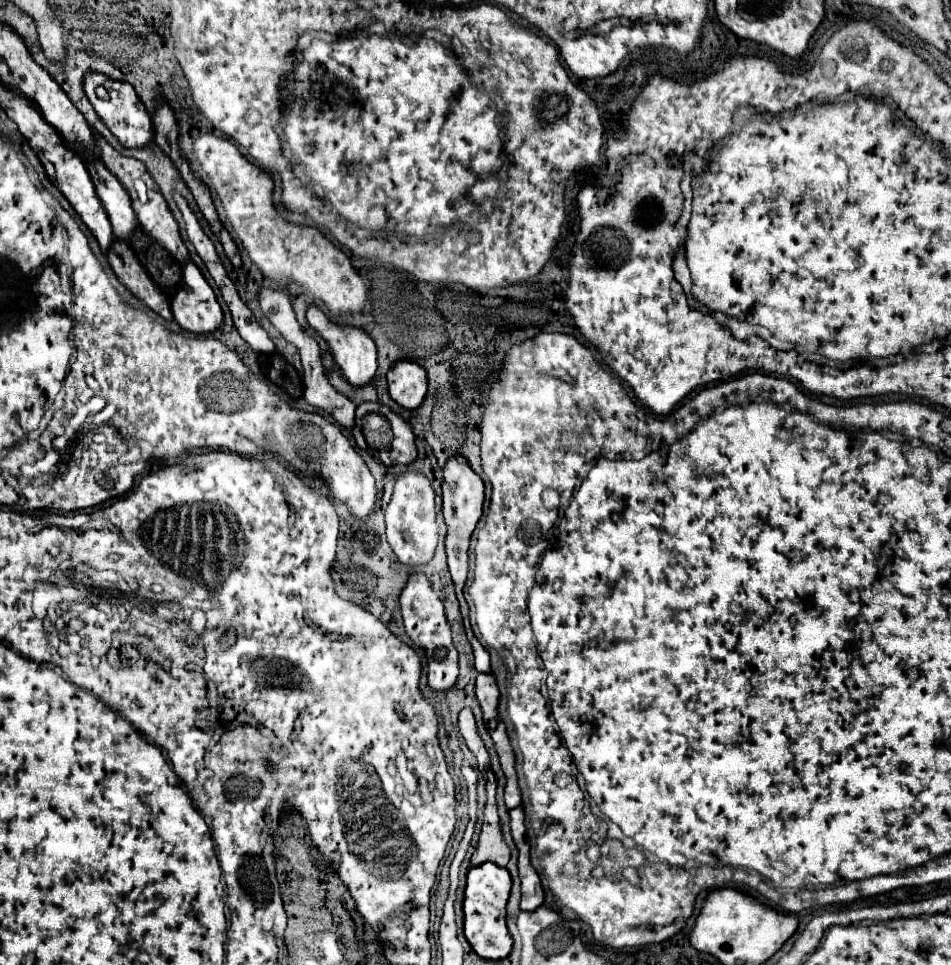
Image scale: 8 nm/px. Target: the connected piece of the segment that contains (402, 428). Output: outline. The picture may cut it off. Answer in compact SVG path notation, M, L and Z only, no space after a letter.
M385 407L385 417L391 423L393 441L391 441L389 449L377 451L377 457L383 463L401 463L401 465L415 461L417 447L415 447L415 435L411 431L411 425L403 417L393 413L389 407Z

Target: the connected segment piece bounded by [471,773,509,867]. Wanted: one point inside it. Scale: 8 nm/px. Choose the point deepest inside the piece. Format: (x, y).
(491, 847)

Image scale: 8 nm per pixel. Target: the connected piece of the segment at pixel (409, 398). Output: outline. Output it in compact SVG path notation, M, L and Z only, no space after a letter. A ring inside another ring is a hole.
M397 361L389 373L389 395L405 409L417 409L427 393L427 373L413 361Z

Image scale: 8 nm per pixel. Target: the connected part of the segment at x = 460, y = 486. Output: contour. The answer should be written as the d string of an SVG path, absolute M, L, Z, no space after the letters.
M449 457L445 467L443 467L443 515L445 515L445 525L447 525L447 537L445 537L445 547L447 547L447 565L455 583L455 591L459 601L463 599L463 585L467 579L467 551L469 551L469 539L471 533L483 513L483 481L481 477L469 467L465 457Z

